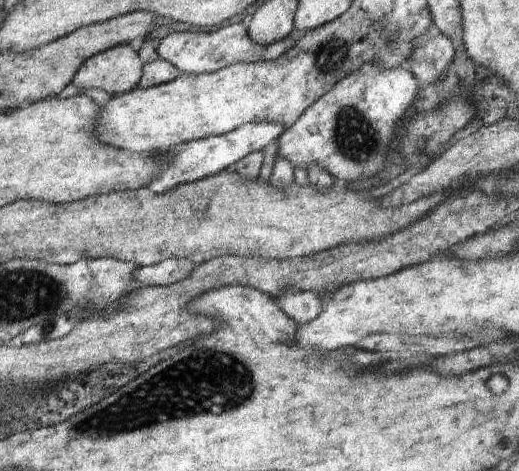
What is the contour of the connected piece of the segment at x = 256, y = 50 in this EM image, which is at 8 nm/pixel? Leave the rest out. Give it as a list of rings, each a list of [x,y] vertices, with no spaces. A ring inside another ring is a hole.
[[[246,22],[221,26],[211,32],[170,32],[156,48],[157,55],[163,61],[173,64],[178,70],[188,74],[213,73],[236,63],[255,63],[271,61],[284,54],[306,31],[294,29],[286,39],[268,46],[256,44],[247,33]]]

